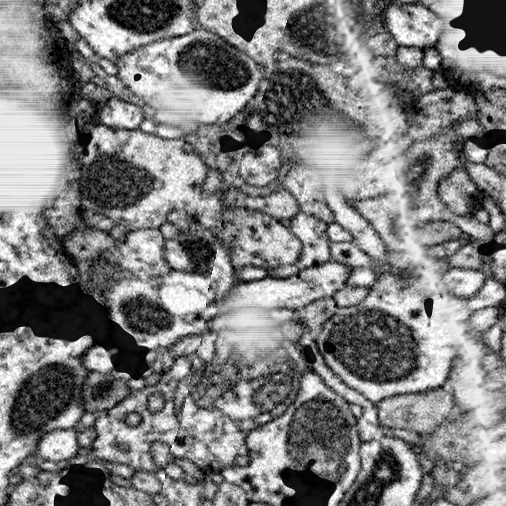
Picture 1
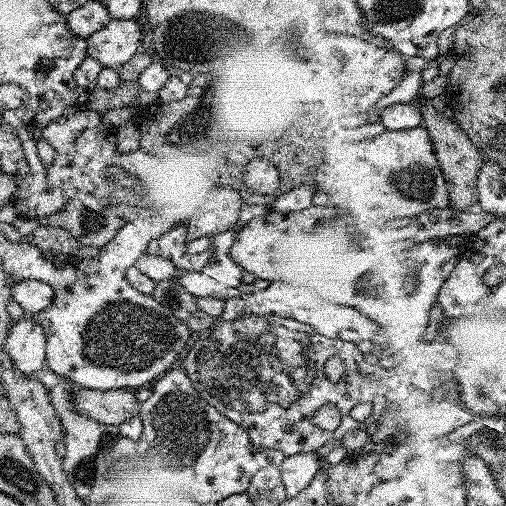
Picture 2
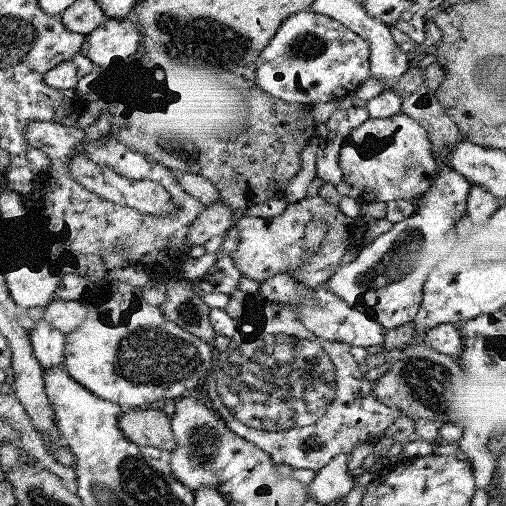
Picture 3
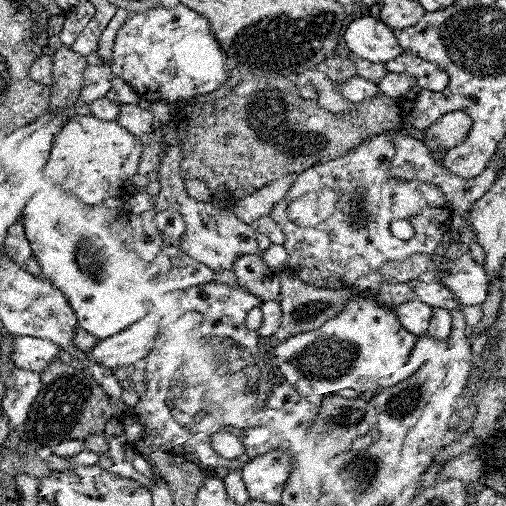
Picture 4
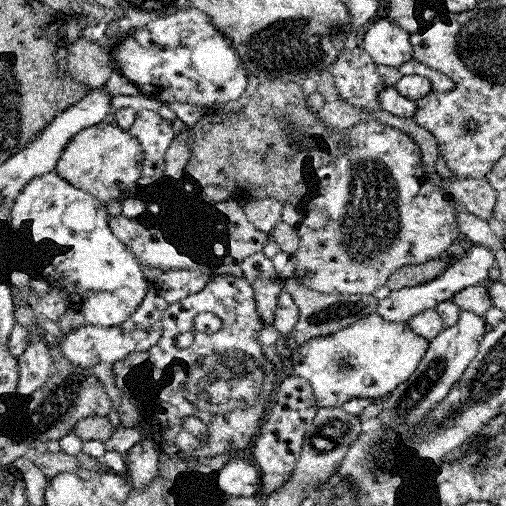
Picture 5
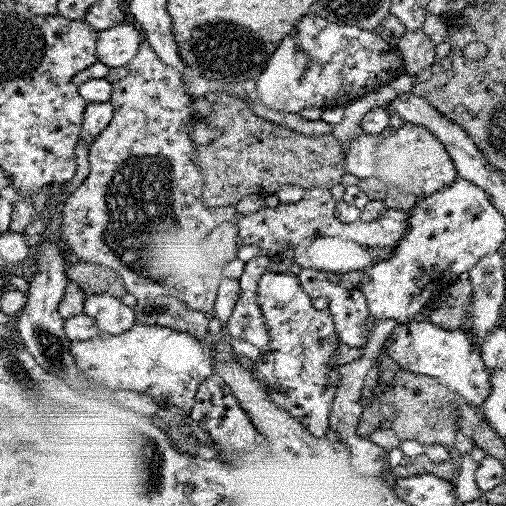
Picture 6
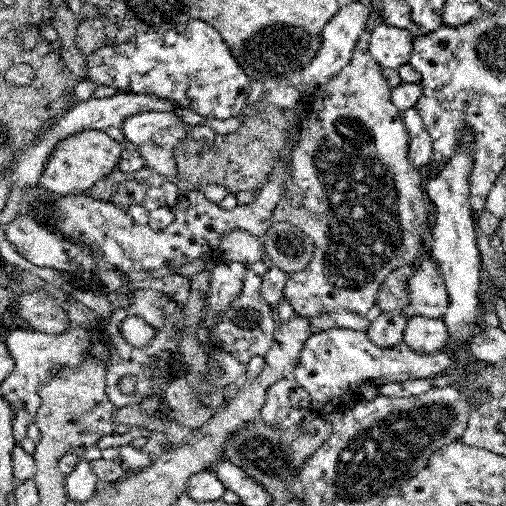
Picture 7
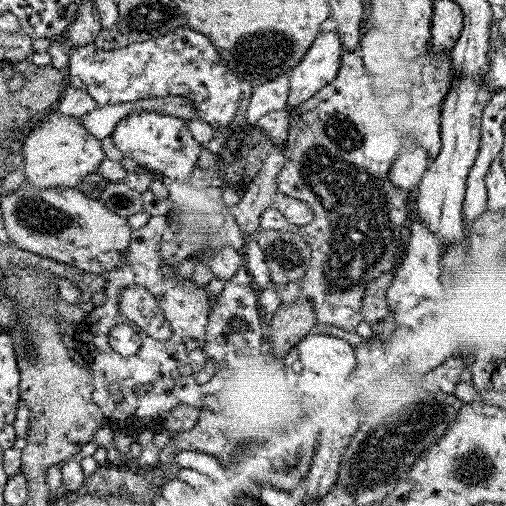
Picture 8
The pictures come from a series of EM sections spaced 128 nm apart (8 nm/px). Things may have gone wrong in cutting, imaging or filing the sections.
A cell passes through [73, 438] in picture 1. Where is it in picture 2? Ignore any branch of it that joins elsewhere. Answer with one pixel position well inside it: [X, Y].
[443, 416]

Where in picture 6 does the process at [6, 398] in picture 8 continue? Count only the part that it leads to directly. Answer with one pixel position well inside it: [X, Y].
[426, 350]

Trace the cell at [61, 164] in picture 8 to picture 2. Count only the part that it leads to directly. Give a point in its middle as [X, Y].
[393, 176]

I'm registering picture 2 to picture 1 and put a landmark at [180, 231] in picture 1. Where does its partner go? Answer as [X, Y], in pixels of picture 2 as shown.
[338, 206]

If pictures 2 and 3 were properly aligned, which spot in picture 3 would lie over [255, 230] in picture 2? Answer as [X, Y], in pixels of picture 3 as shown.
[242, 232]

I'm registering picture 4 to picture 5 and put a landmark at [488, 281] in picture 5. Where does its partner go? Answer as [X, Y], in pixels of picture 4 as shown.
[471, 278]

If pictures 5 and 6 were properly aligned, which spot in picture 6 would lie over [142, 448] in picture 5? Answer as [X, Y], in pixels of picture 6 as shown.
[363, 448]

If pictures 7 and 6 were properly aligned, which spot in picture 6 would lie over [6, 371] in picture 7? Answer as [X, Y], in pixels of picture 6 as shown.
[499, 371]

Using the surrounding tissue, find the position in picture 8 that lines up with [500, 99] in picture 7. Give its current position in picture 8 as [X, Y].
[491, 104]

